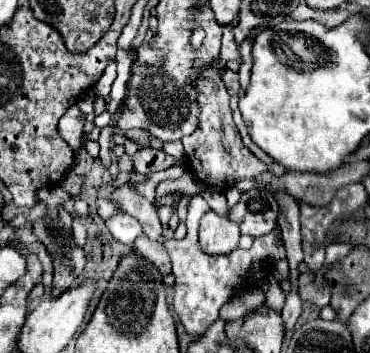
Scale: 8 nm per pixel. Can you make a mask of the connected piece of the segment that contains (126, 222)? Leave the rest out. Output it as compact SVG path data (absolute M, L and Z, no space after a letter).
M123 212L111 216L105 224L107 224L109 232L113 234L113 238L119 240L121 244L127 244L127 246L133 244L135 238L139 238L143 234L141 222L129 214L123 214Z

